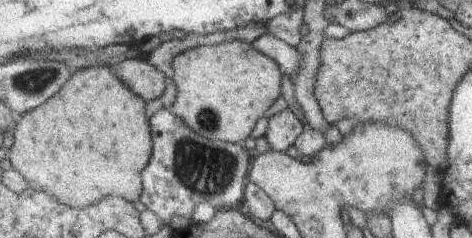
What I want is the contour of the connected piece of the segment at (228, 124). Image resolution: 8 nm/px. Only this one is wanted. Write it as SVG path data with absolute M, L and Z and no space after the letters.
M250 40L228 41L222 45L196 47L177 55L172 62L174 68L173 84L177 89L174 104L170 107L176 117L180 117L188 129L196 135L202 135L210 141L242 144L251 136L257 123L266 115L266 111L282 95L281 67L274 58L260 53Z

